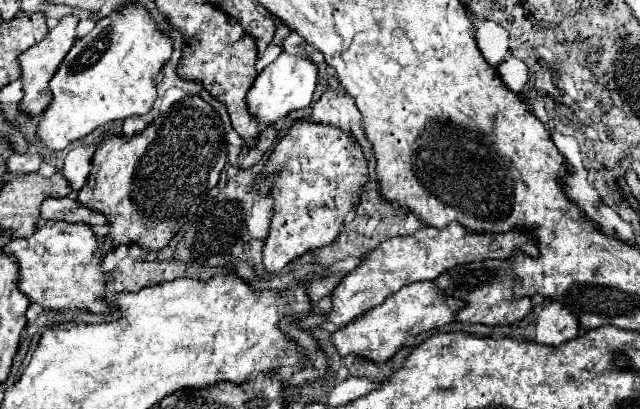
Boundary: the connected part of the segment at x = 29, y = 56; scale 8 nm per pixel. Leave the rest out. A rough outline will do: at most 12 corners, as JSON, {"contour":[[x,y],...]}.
{"contour":[[76,16],[18,56],[20,112],[36,118],[50,102],[48,82],[76,42]]}

